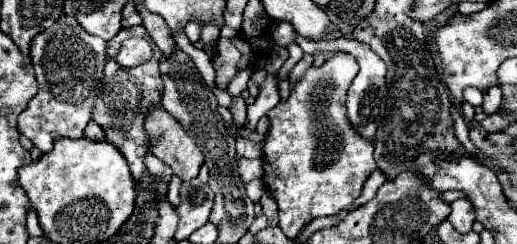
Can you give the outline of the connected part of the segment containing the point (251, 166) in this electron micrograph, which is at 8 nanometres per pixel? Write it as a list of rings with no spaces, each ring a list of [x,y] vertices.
[[[240,159],[238,161],[238,171],[240,171],[240,177],[242,177],[244,183],[248,183],[252,179],[258,179],[258,177],[262,177],[262,159],[254,159],[254,161]]]

